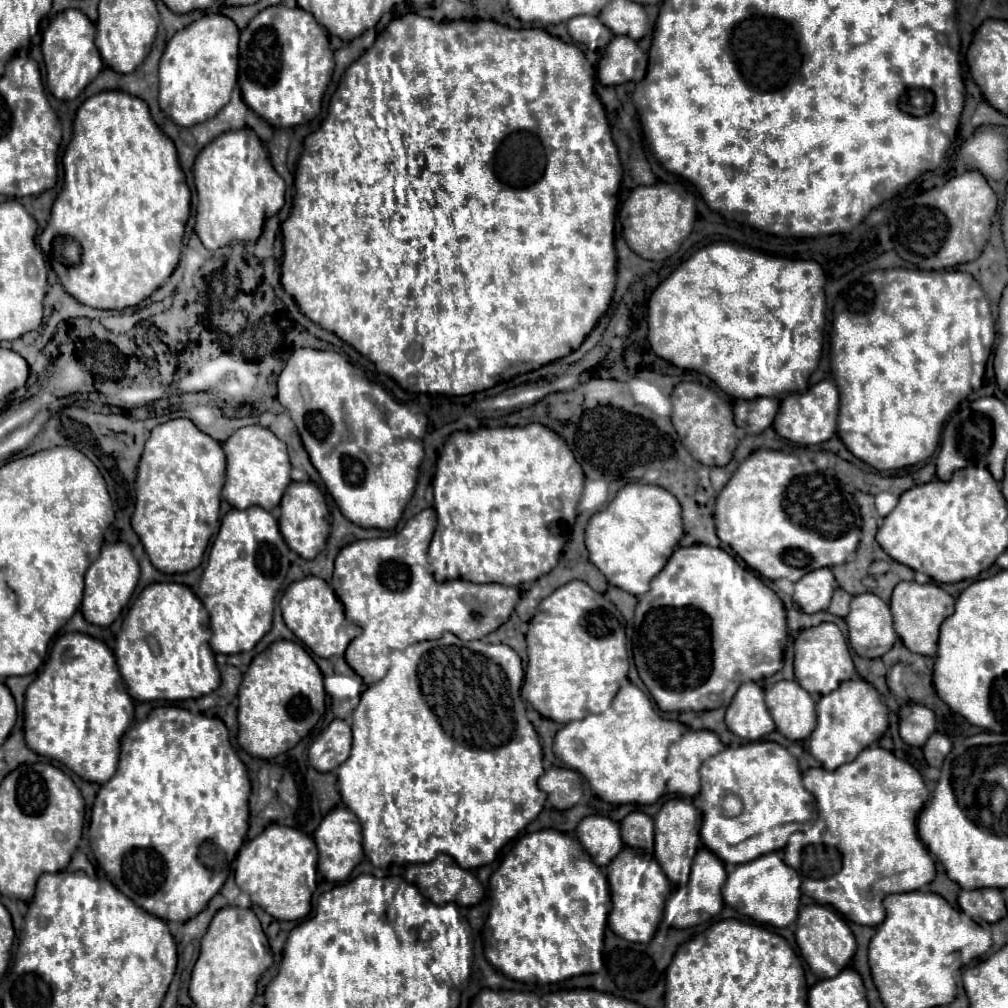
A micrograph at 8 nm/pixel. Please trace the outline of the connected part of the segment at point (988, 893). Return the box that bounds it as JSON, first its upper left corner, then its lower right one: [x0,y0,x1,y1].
[959,888,1007,922]

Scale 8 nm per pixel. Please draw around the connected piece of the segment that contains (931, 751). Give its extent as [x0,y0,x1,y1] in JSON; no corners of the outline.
[923,732,951,768]

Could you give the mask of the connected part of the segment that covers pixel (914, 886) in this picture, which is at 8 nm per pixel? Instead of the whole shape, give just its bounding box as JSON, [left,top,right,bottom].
[785,746,935,926]

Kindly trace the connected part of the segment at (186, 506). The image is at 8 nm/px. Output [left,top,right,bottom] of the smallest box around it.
[131,418,225,572]

